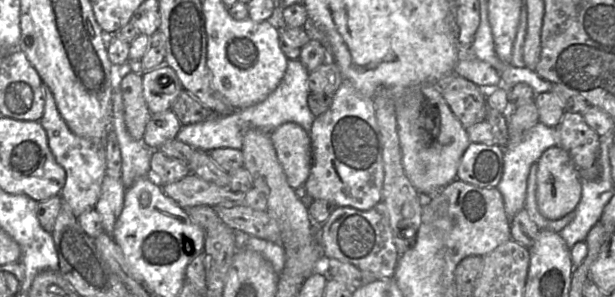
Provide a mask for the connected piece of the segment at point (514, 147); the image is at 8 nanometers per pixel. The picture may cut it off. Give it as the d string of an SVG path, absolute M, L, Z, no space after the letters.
M540 121L526 131L518 142L508 141L504 148L503 173L497 188L503 196L505 212L509 219L524 209L527 180L532 164L537 163L543 152L553 146L560 146L558 126L548 127Z

